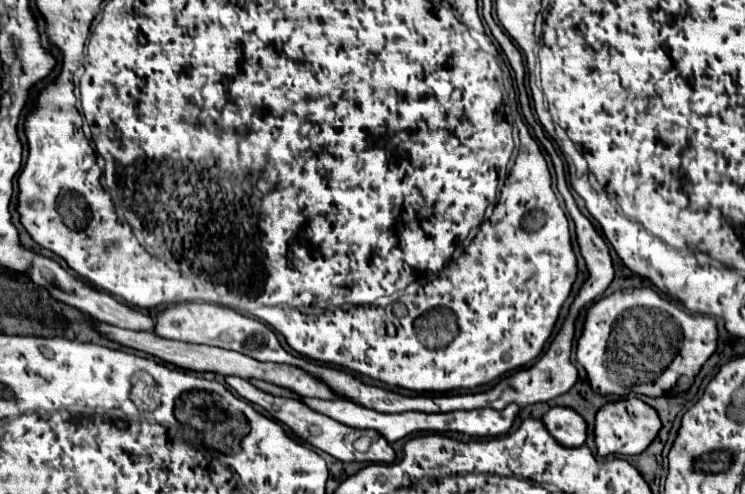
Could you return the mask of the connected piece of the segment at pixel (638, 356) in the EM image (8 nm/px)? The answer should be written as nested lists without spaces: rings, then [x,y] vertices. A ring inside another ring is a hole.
[[[643,288],[615,292],[589,308],[583,334],[577,342],[577,362],[587,370],[591,388],[601,394],[617,394],[621,398],[627,394],[645,394],[657,398],[685,392],[715,348],[717,328],[713,318],[689,314],[663,300],[655,290]]]

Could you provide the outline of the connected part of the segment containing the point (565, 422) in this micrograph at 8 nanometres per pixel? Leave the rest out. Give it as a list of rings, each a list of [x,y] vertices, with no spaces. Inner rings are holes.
[[[555,406],[543,416],[543,422],[545,422],[549,434],[555,436],[555,440],[561,442],[563,446],[577,448],[577,446],[585,444],[587,424],[581,418],[581,414],[575,412],[573,408]]]

